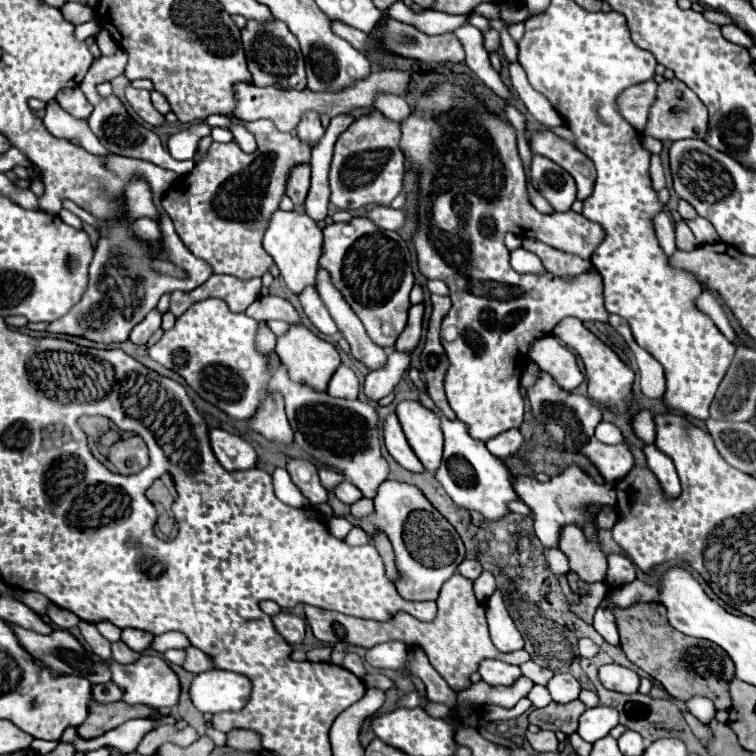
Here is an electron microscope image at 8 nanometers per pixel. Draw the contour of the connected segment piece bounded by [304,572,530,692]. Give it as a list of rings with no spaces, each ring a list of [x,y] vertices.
[[[454,574],[450,580],[442,584],[442,590],[438,594],[438,614],[432,622],[420,622],[408,612],[398,612],[394,614],[392,620],[388,622],[376,622],[376,620],[362,620],[354,616],[344,616],[340,612],[326,612],[314,606],[304,606],[306,612],[306,622],[310,626],[314,636],[323,644],[334,646],[338,642],[348,642],[356,644],[362,648],[372,648],[376,644],[388,642],[388,640],[398,640],[404,642],[406,648],[420,648],[428,656],[430,664],[434,670],[448,682],[448,686],[454,692],[466,690],[470,682],[470,674],[476,672],[478,662],[484,658],[498,658],[508,664],[524,664],[530,660],[526,650],[516,650],[516,652],[500,652],[490,640],[488,634],[488,624],[484,616],[484,608],[480,602],[476,602],[474,590],[472,590],[472,580],[464,578],[462,574]]]

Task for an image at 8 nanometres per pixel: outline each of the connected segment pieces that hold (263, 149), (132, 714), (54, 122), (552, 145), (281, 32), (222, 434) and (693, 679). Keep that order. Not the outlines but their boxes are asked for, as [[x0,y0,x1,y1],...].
[[162,114,312,278],[78,700,158,738],[44,98,106,154],[530,130,596,200],[242,20,306,88],[210,430,256,470],[616,604,734,710]]

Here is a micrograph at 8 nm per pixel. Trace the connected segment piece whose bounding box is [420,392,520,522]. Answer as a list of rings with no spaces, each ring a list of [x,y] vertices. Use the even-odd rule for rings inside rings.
[[[426,392],[420,393],[420,402],[442,418],[444,460],[442,460],[440,468],[436,470],[436,480],[442,484],[442,488],[448,492],[448,496],[450,496],[458,506],[464,506],[464,508],[468,508],[468,510],[476,510],[476,512],[482,514],[488,522],[496,522],[496,520],[504,518],[504,514],[510,512],[510,510],[508,510],[508,504],[514,502],[514,500],[520,500],[520,498],[516,498],[516,490],[514,490],[514,486],[512,486],[512,478],[514,478],[512,470],[510,470],[500,458],[496,458],[494,454],[490,454],[490,450],[486,448],[486,444],[484,444],[482,440],[472,438],[472,436],[468,434],[468,426],[464,426],[464,422],[458,422],[458,420],[450,422],[450,420],[446,420],[446,418],[442,416],[440,410],[437,412],[439,408],[435,406]]]

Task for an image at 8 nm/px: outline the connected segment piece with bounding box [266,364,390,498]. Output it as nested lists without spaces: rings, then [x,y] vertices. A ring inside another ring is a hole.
[[[280,364],[278,370],[274,372],[274,376],[268,382],[268,390],[270,392],[280,392],[286,400],[286,414],[290,420],[290,426],[294,430],[294,442],[312,458],[316,458],[318,462],[322,462],[324,466],[336,468],[338,472],[344,474],[344,478],[348,478],[352,484],[356,484],[356,488],[364,494],[364,498],[374,498],[378,486],[388,478],[388,462],[382,456],[382,446],[380,446],[380,418],[374,406],[360,402],[360,400],[340,400],[340,398],[332,398],[328,394],[320,394],[314,392],[308,386],[300,386],[290,382],[284,366]]]

